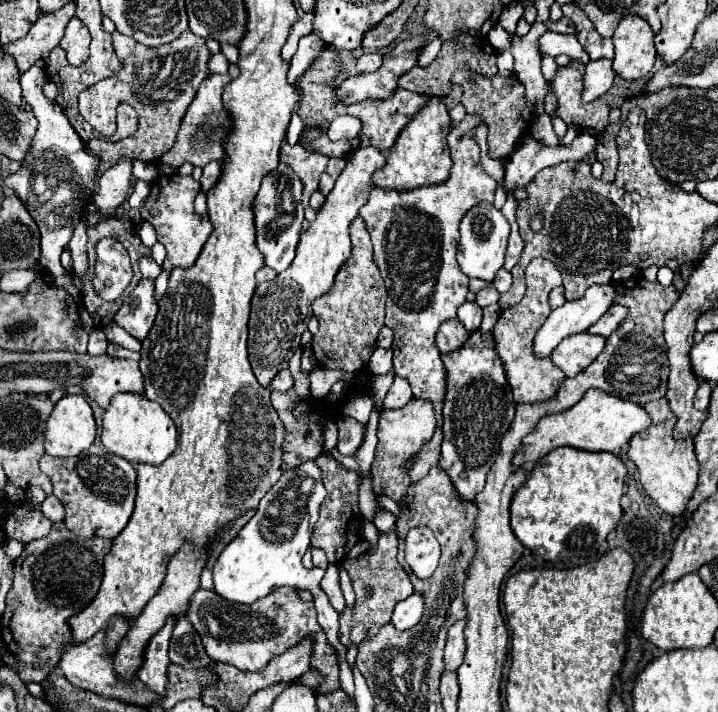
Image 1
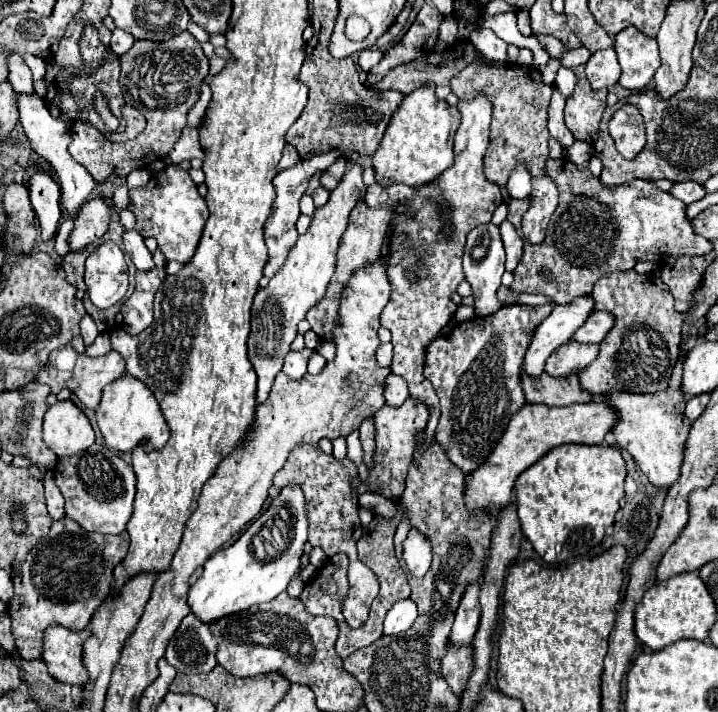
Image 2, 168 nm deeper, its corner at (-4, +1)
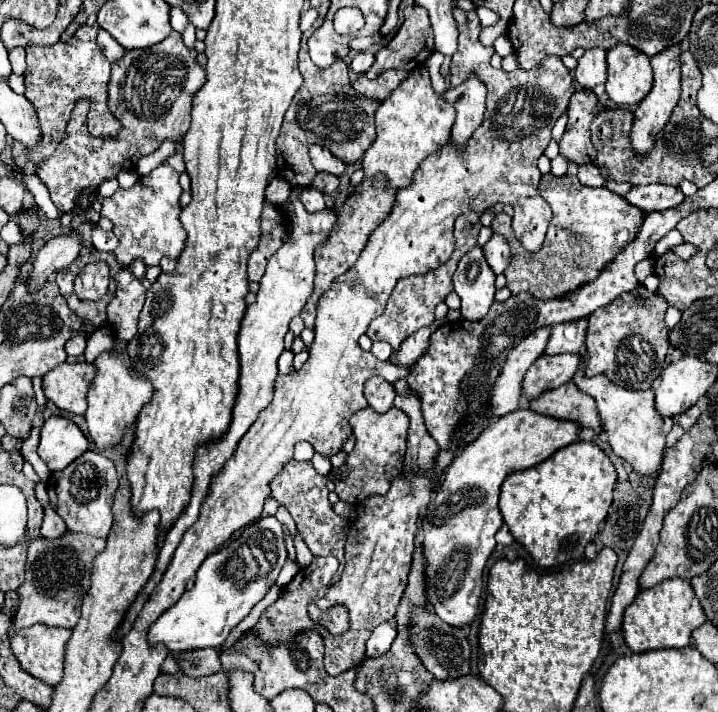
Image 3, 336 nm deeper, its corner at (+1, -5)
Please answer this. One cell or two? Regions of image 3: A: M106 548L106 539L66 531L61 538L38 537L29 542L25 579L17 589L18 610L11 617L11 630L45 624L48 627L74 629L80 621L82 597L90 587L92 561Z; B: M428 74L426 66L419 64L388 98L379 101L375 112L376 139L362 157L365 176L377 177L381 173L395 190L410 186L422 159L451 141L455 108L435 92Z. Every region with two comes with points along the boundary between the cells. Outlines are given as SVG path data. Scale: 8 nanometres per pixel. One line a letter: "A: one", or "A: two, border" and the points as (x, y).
A: one
B: one

